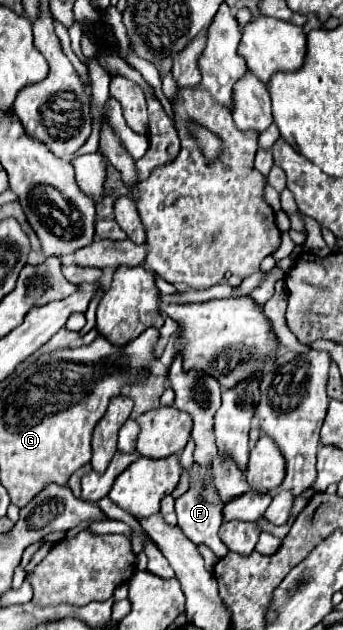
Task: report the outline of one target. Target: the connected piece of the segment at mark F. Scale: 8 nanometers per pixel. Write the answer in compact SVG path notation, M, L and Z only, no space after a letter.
M193 465L191 487L185 495L175 501L175 513L179 519L179 529L195 543L207 545L217 557L227 555L227 547L221 543L217 531L221 525L221 509L223 503L219 501L213 489L203 487L203 479L199 475L199 465Z

